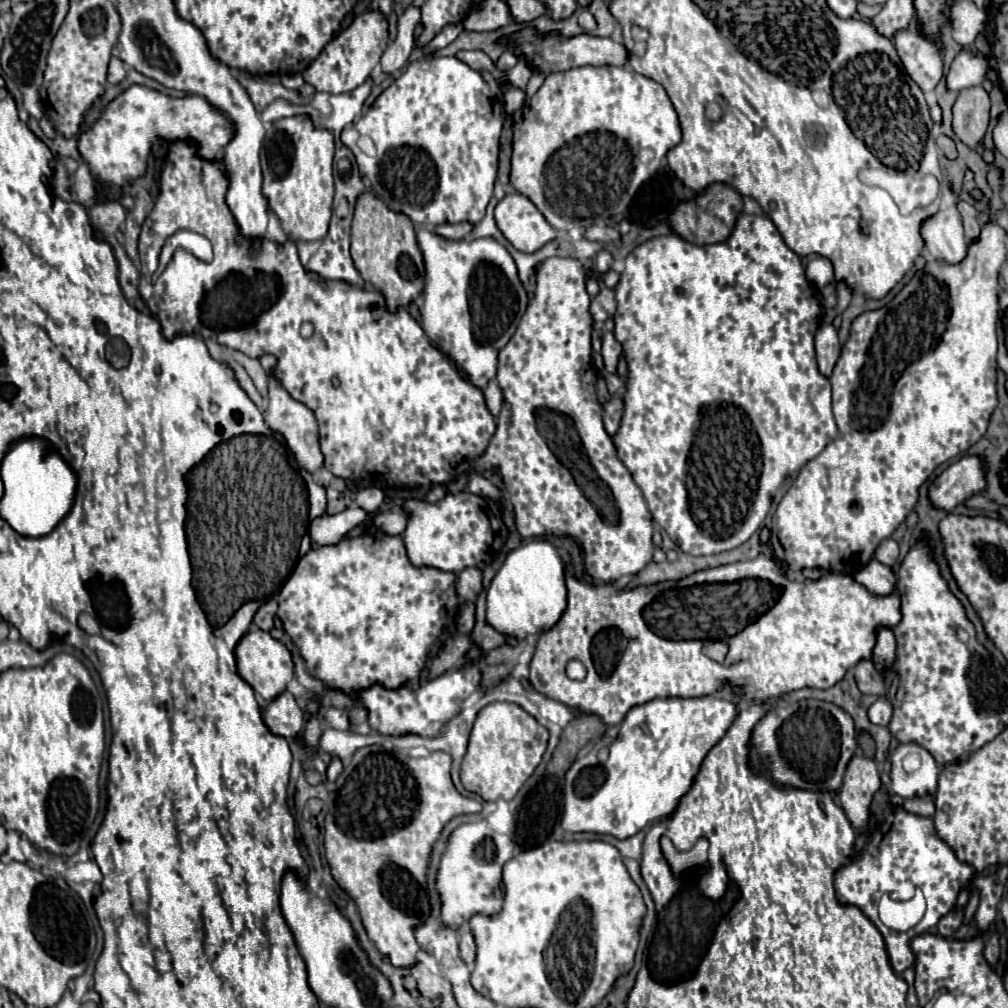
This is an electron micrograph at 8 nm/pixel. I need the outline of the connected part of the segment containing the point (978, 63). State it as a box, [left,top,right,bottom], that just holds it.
[947,50,987,92]

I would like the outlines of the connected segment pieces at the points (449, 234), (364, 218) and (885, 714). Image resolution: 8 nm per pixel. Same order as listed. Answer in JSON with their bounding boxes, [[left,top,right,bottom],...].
[[435,224,475,240],[351,192,423,312],[869,698,893,726]]

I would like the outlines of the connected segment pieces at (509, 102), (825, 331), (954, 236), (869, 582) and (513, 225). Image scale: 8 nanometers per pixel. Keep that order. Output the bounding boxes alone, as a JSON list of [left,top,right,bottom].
[[505,88,525,114],[815,324,841,378],[921,208,967,264],[853,560,895,596],[495,192,557,252]]

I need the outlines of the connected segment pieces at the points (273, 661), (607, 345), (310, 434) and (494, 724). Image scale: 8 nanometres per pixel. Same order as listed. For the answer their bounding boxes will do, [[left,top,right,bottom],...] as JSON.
[[235,626,295,709],[601,332,623,374],[265,378,323,472],[461,702,549,800]]

